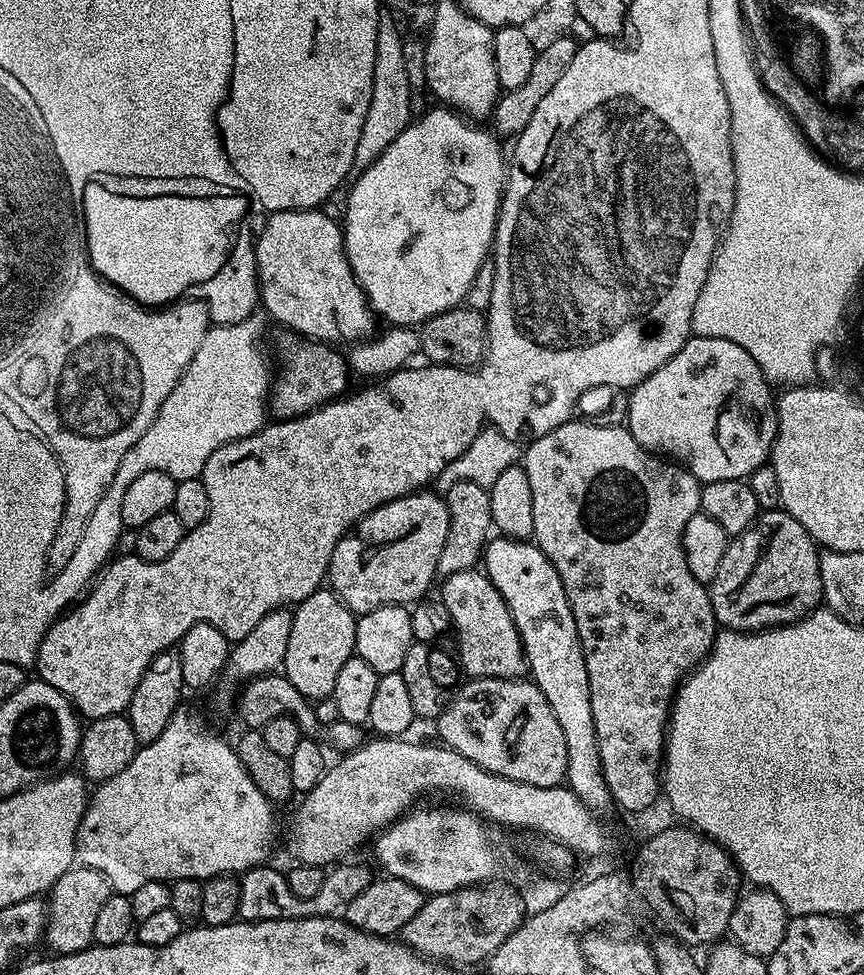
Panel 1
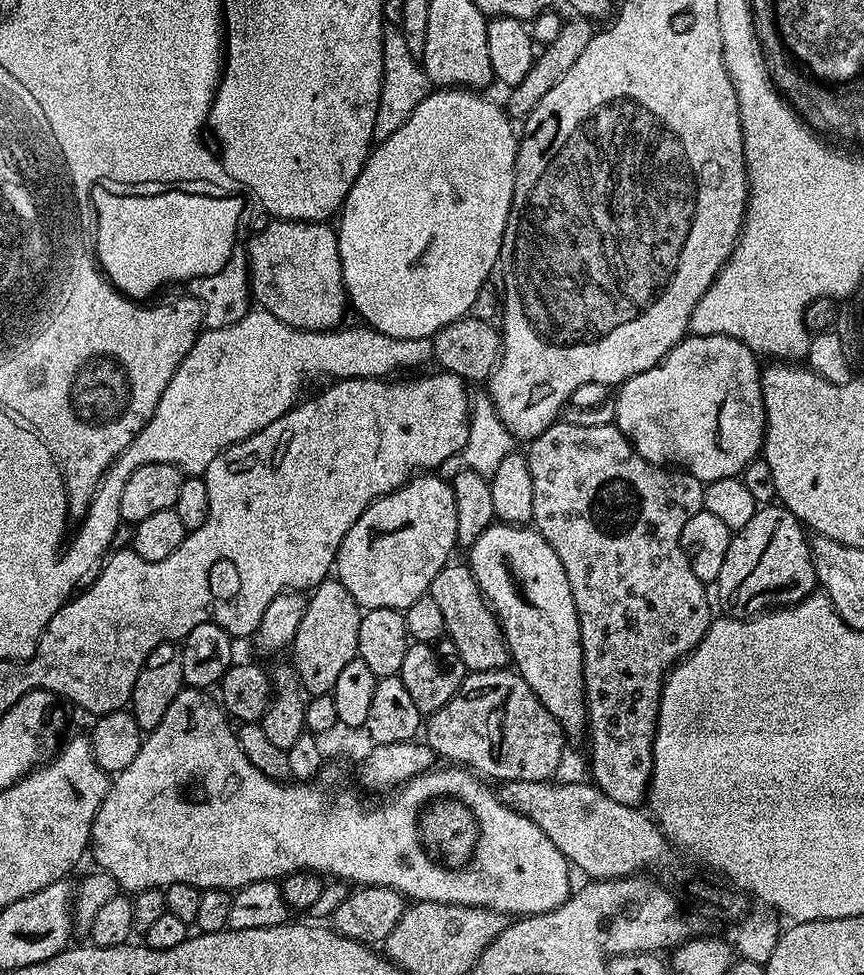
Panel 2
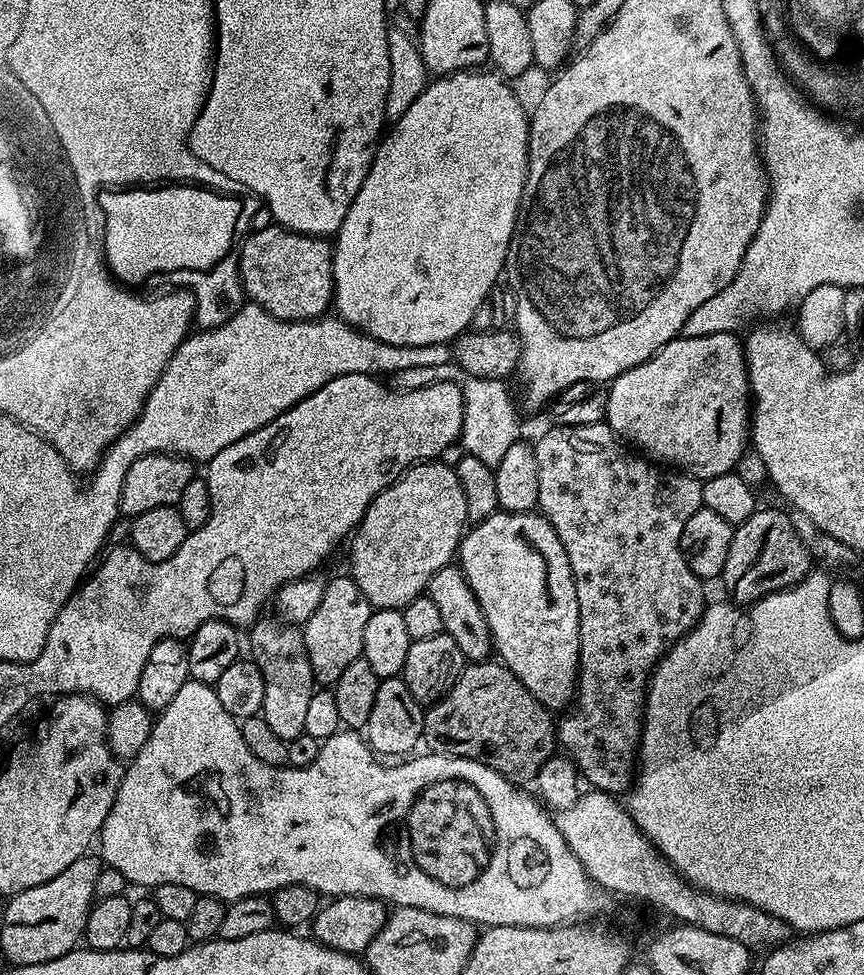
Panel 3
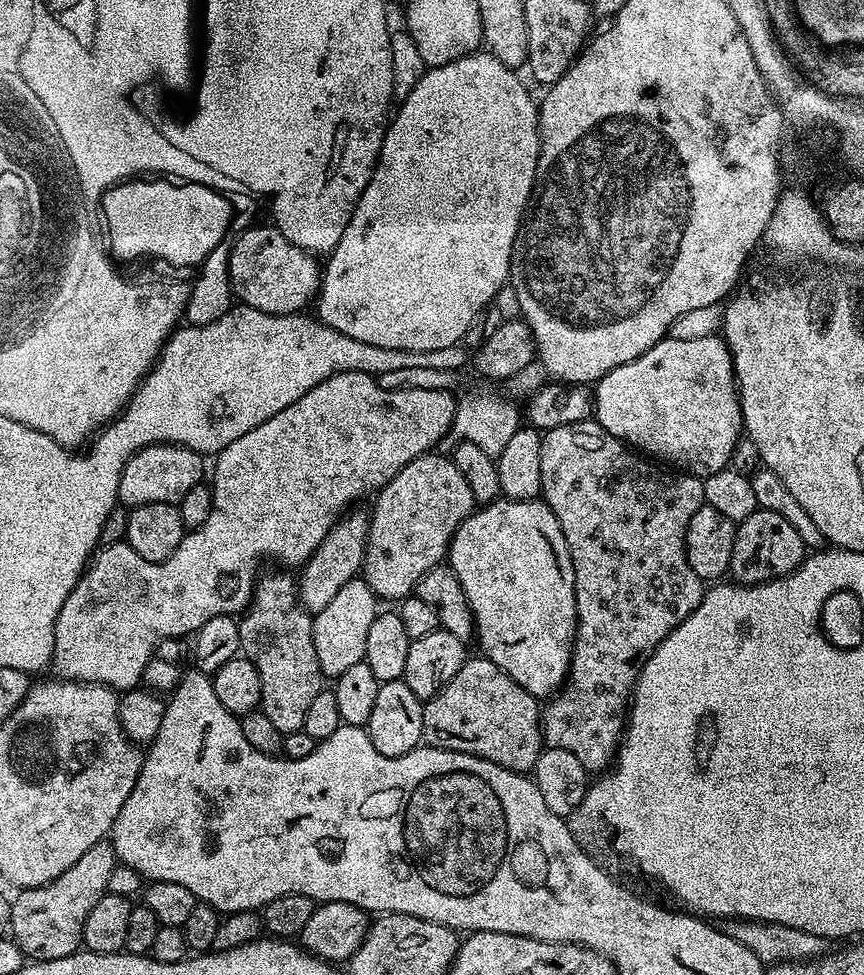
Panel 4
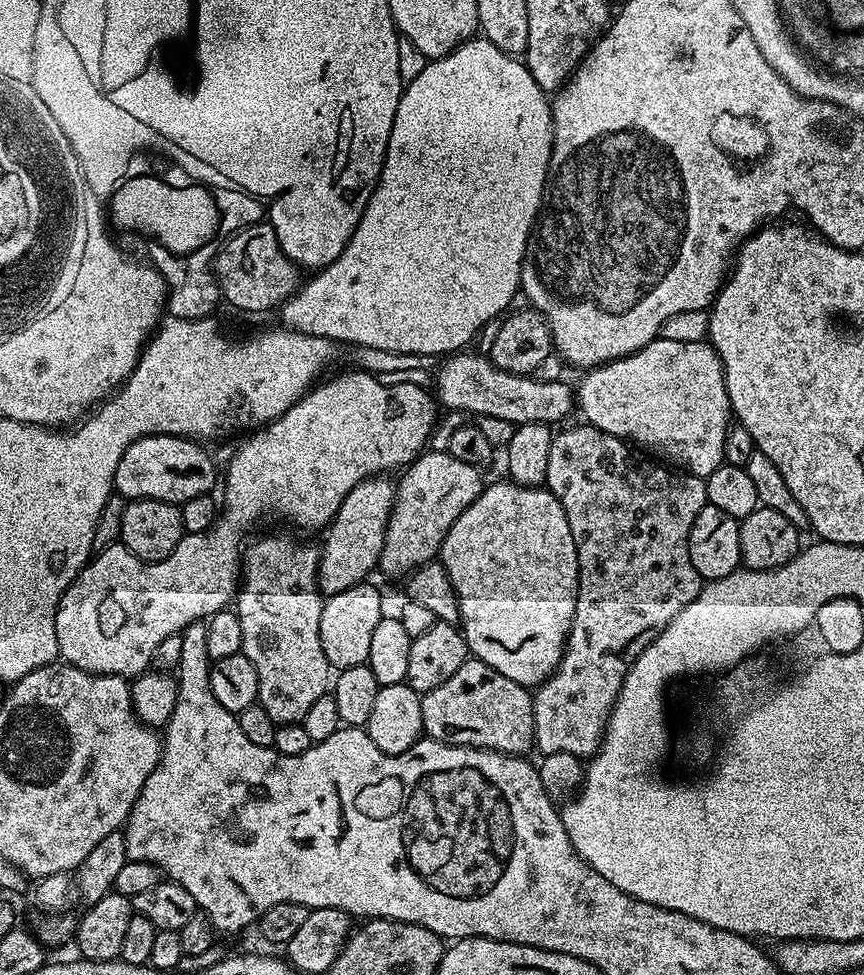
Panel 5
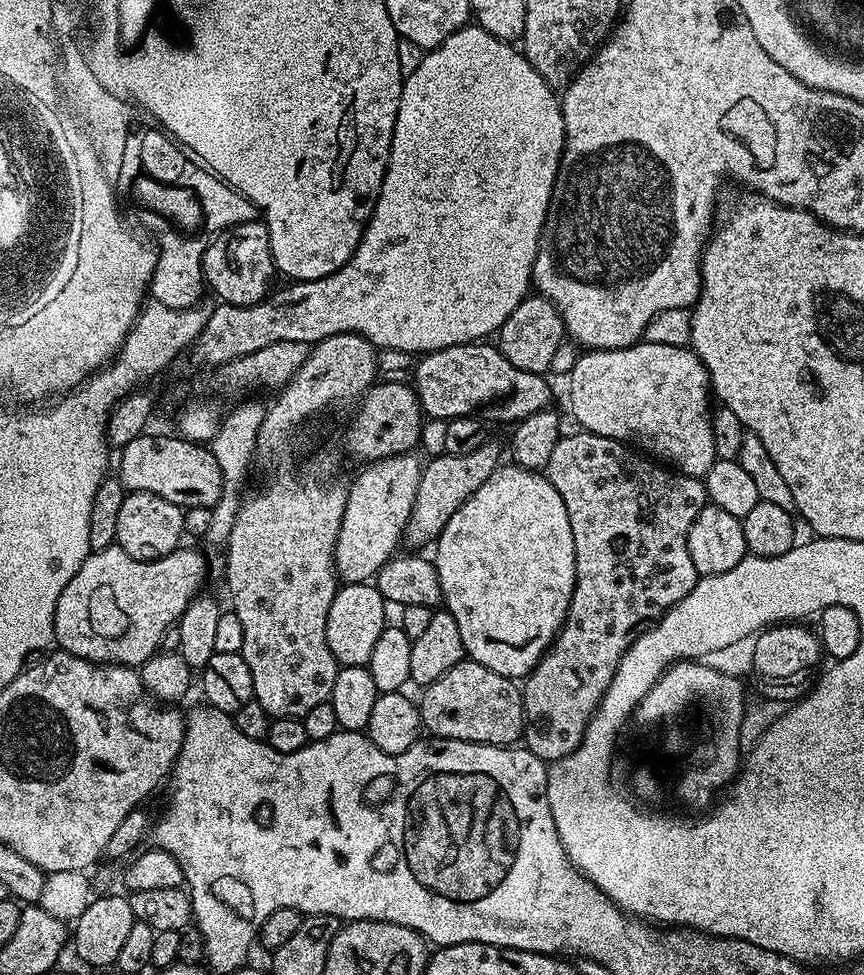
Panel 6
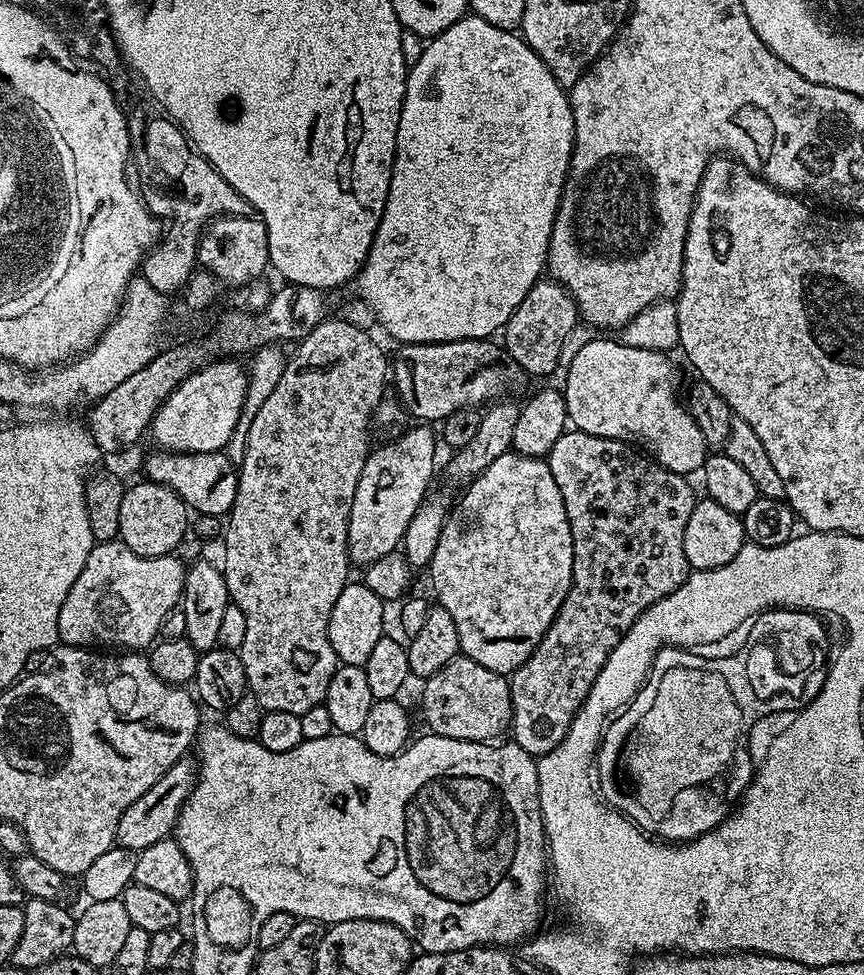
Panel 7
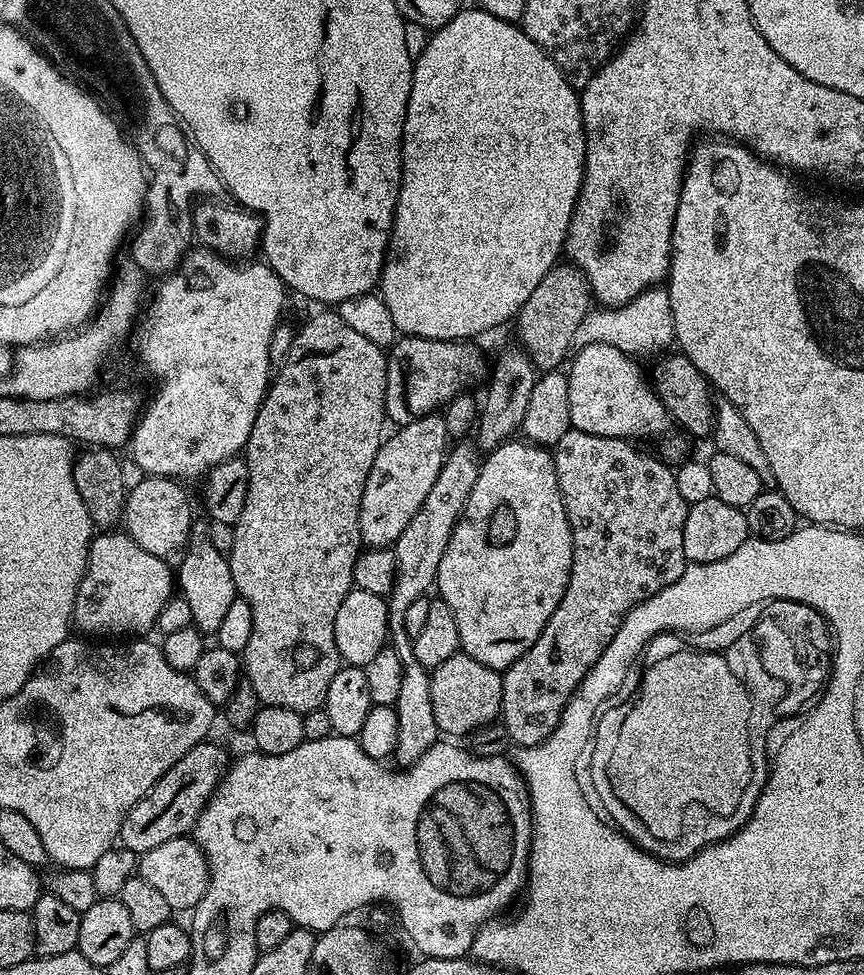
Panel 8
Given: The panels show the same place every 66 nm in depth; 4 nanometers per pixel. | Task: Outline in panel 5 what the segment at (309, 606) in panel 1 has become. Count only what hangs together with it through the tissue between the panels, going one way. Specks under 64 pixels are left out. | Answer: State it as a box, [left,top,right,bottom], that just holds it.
[320,582,386,670]

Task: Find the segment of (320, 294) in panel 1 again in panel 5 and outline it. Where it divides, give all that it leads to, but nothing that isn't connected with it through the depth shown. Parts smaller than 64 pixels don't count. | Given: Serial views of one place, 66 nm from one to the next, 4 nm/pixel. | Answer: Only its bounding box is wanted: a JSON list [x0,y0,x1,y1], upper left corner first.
[214,223,298,312]

